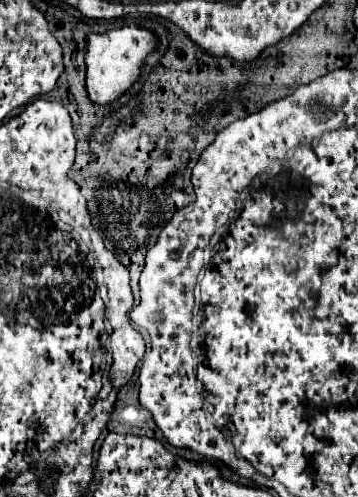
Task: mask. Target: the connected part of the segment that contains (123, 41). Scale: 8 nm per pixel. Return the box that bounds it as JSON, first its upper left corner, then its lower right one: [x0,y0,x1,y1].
[87,25,155,105]

